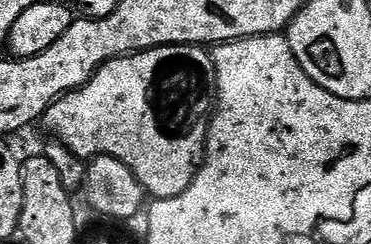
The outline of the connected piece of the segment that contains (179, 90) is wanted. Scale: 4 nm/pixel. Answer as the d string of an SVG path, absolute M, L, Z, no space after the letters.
M161 45L155 49L145 49L143 53L132 53L124 57L117 57L108 63L101 65L92 75L88 84L81 89L75 89L72 93L65 93L63 97L51 105L50 110L44 118L44 126L50 132L49 136L56 139L68 151L83 159L95 157L115 157L120 159L136 175L136 179L146 188L147 194L154 199L172 199L184 191L192 183L192 179L198 174L198 167L204 160L206 152L206 136L210 130L210 118L216 108L216 94L218 84L216 83L216 71L214 70L213 56L200 45Z

